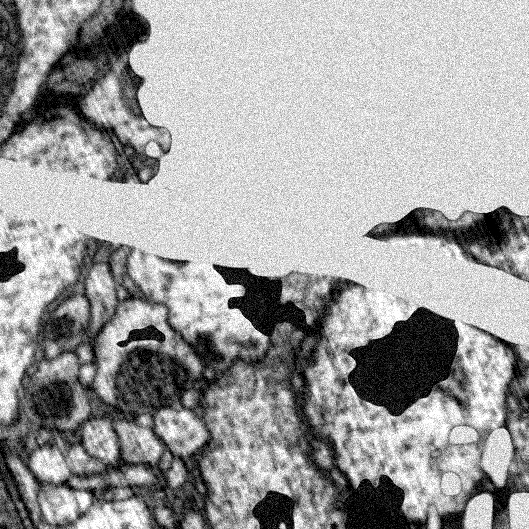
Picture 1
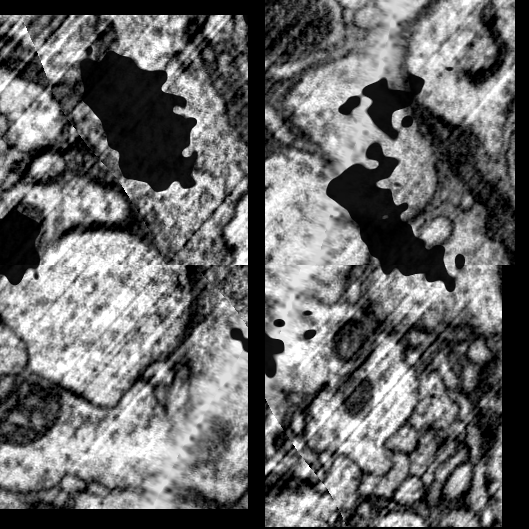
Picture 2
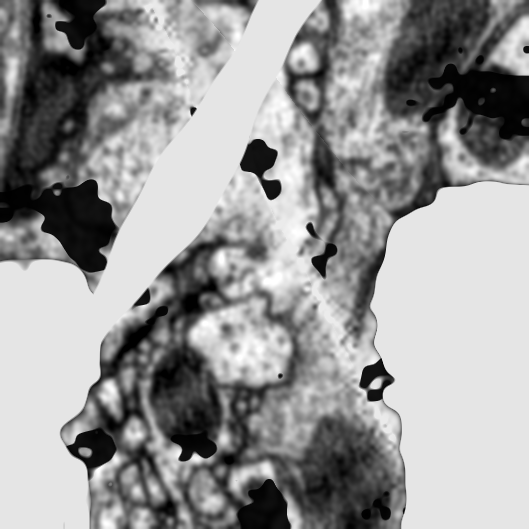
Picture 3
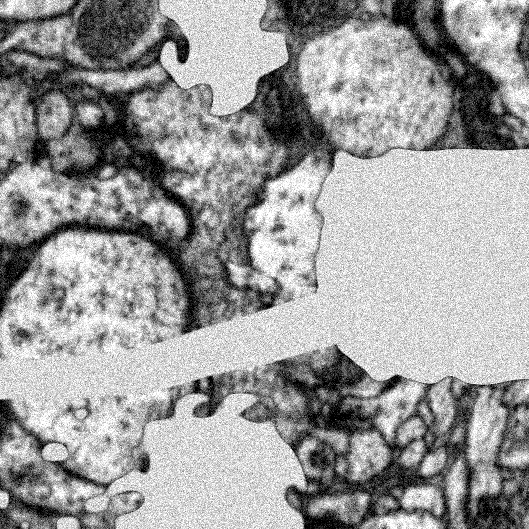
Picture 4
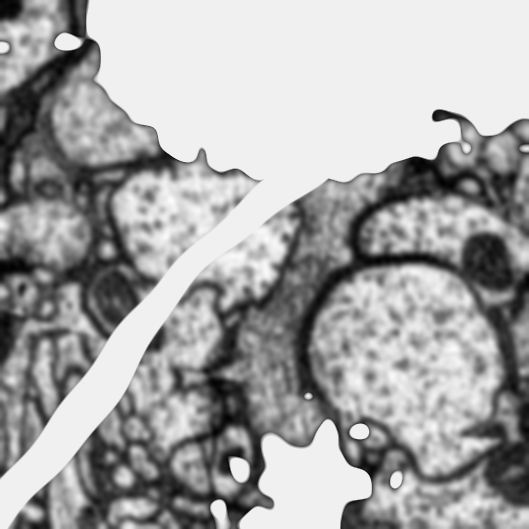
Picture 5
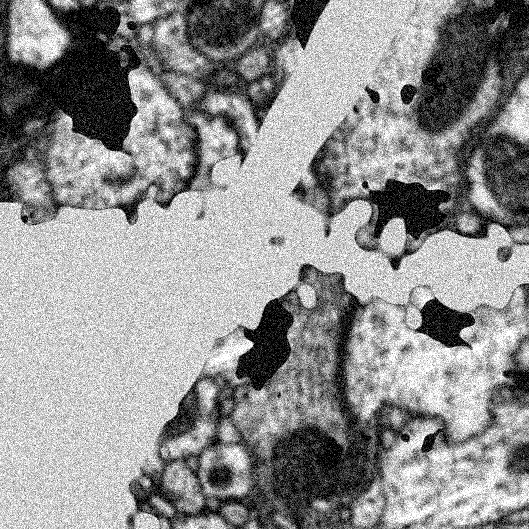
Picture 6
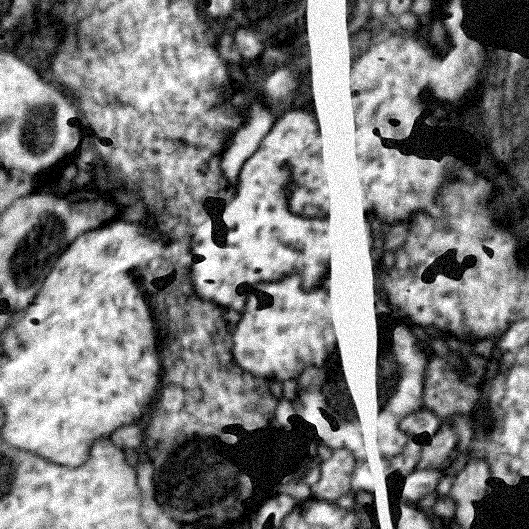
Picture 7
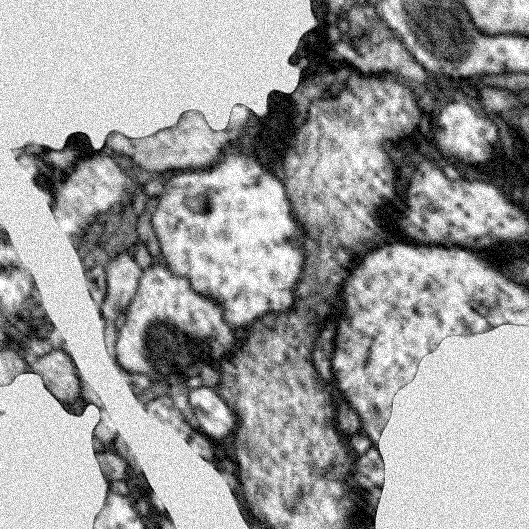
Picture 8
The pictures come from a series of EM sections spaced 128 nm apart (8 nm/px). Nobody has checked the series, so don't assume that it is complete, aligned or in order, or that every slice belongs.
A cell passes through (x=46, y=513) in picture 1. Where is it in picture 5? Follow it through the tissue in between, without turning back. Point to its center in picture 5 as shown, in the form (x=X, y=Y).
(x=138, y=507)

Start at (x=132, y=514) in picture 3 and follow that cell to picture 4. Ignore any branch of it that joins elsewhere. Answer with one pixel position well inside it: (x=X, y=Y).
(x=432, y=464)

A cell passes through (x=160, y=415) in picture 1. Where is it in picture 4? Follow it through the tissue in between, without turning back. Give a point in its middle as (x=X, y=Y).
(x=314, y=461)

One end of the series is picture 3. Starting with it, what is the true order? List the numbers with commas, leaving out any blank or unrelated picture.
3, 6, 7, 2, 5, 4, 8, 1

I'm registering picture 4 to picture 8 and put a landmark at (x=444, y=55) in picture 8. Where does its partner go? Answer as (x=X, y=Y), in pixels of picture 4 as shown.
(x=111, y=51)

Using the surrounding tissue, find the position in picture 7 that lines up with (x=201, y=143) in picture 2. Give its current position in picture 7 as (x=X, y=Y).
(x=204, y=113)

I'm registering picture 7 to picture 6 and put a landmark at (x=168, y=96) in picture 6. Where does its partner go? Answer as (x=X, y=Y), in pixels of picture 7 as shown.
(x=362, y=77)

